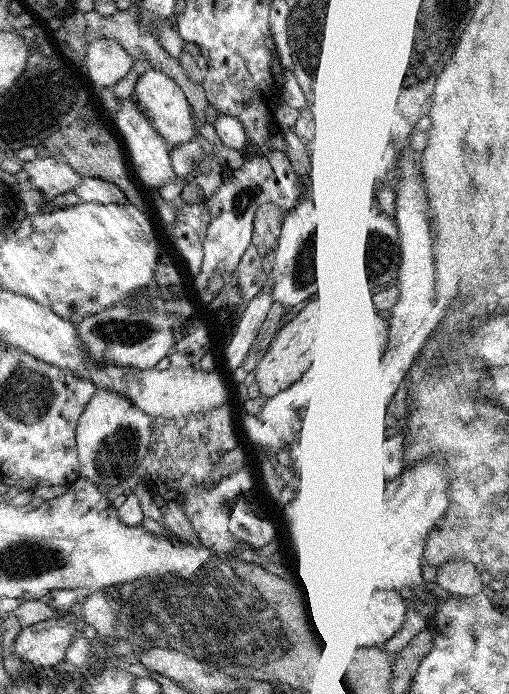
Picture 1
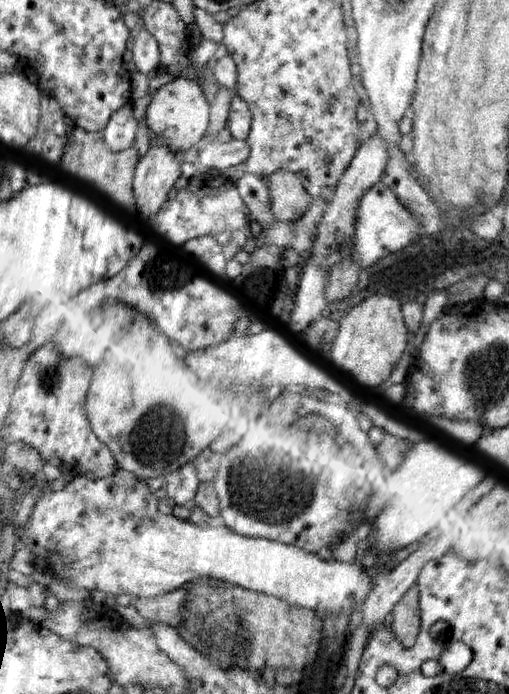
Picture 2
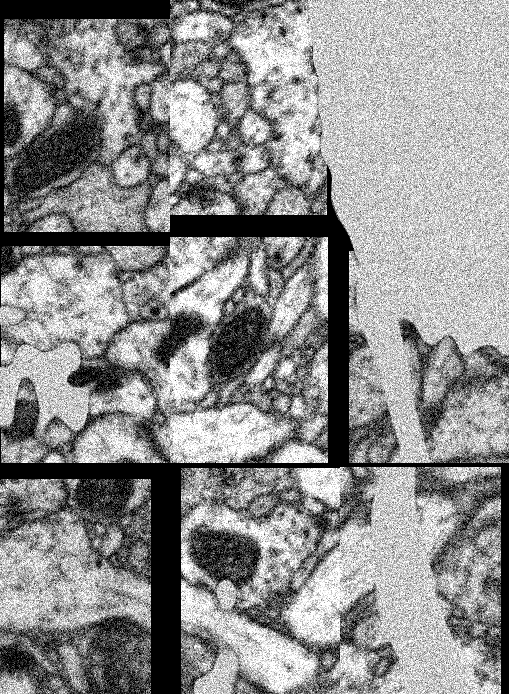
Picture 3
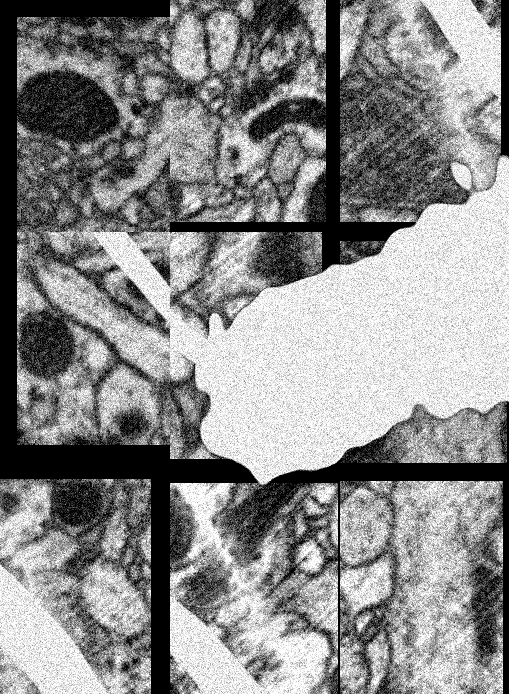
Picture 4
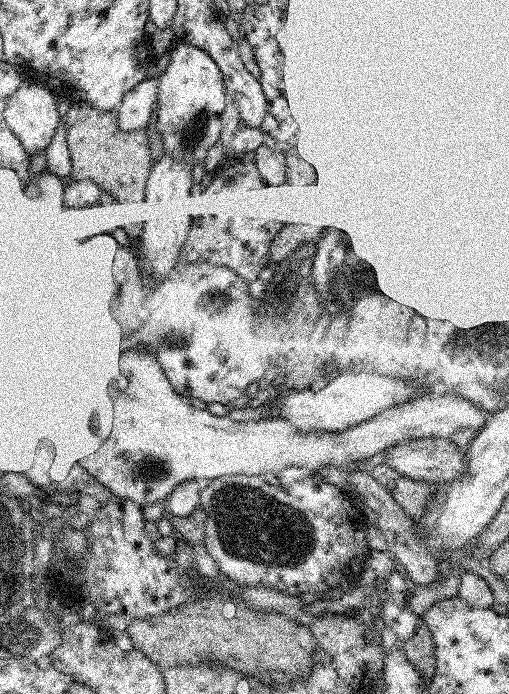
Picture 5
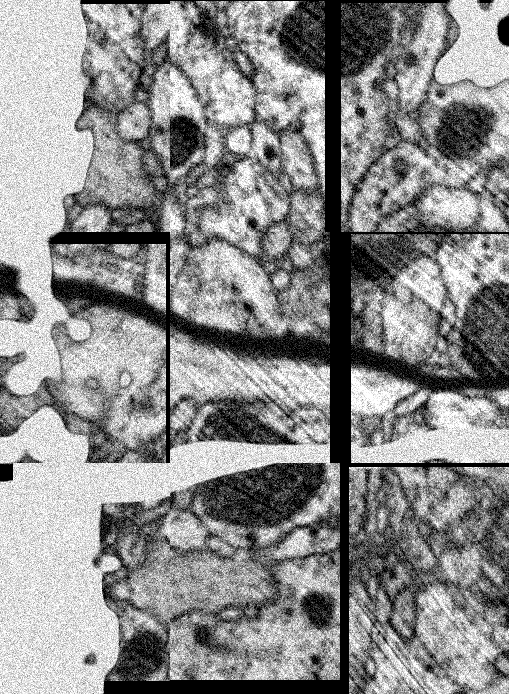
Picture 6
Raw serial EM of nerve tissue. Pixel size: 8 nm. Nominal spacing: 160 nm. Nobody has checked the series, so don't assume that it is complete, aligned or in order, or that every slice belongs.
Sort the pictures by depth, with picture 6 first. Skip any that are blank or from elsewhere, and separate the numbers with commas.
6, 5, 2, 3, 1, 4

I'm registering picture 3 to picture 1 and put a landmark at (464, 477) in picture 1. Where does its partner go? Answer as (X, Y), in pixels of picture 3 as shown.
(445, 531)

